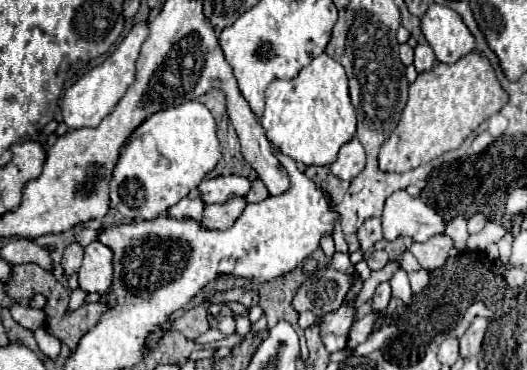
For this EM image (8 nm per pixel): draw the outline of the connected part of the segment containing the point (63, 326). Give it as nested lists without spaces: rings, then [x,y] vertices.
[[[59,295],[49,301],[45,307],[47,329],[73,351],[79,339],[99,321],[99,315],[105,311],[105,303],[83,303],[73,313],[67,313],[67,303],[69,295]]]

